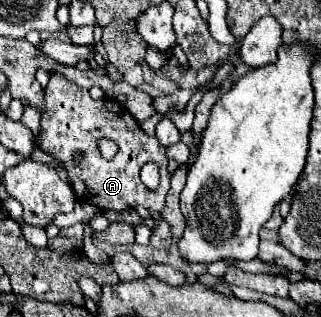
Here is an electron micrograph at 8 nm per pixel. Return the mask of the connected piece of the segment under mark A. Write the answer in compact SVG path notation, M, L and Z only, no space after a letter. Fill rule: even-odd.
M53 72L49 78L49 86L45 88L45 104L47 112L41 114L41 150L65 164L71 188L79 202L93 204L101 210L125 210L135 206L143 206L155 212L163 210L165 196L169 192L165 146L161 146L155 136L147 136L123 104L111 98L93 100L89 90L83 92L77 84L69 82L59 72ZM101 138L113 140L119 146L113 160L101 158ZM145 162L155 162L159 166L161 182L155 190L147 190L139 180L139 170Z

